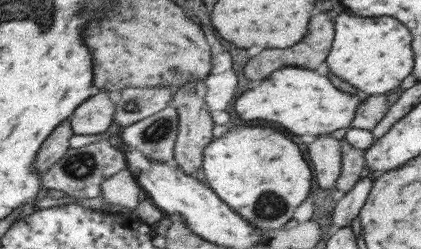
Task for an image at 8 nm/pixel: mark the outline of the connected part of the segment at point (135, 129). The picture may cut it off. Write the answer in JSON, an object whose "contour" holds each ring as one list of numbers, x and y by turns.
{"contour":[[168,106,136,124,124,127,121,145,139,150,149,160,168,162,175,158,178,137,179,111,174,106]]}

